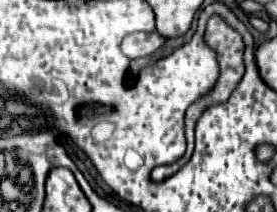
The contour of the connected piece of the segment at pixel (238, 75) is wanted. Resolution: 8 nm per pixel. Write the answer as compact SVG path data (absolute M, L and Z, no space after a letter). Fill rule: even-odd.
M210 17L210 21L208 21L208 25L206 25L206 33L204 33L204 41L206 41L206 45L210 47L210 49L214 49L216 51L216 57L218 57L218 65L220 65L220 77L218 77L218 81L216 81L216 85L214 85L214 89L212 91L208 91L204 97L200 97L198 101L194 101L190 107L188 107L188 111L186 111L186 139L188 139L188 149L186 149L186 153L184 153L184 157L180 157L176 163L172 163L172 165L162 165L162 167L156 167L154 171L152 171L152 179L154 181L162 181L162 179L168 179L168 177L172 177L182 165L186 165L188 163L188 159L190 159L190 155L192 155L192 151L194 151L194 127L196 127L196 121L198 121L198 117L202 115L202 111L204 109L208 109L210 105L216 105L216 103L224 103L228 97L230 97L230 93L234 91L234 87L238 85L238 81L242 79L242 75L244 75L244 71L242 71L242 37L232 29L232 27L228 27L220 17Z

